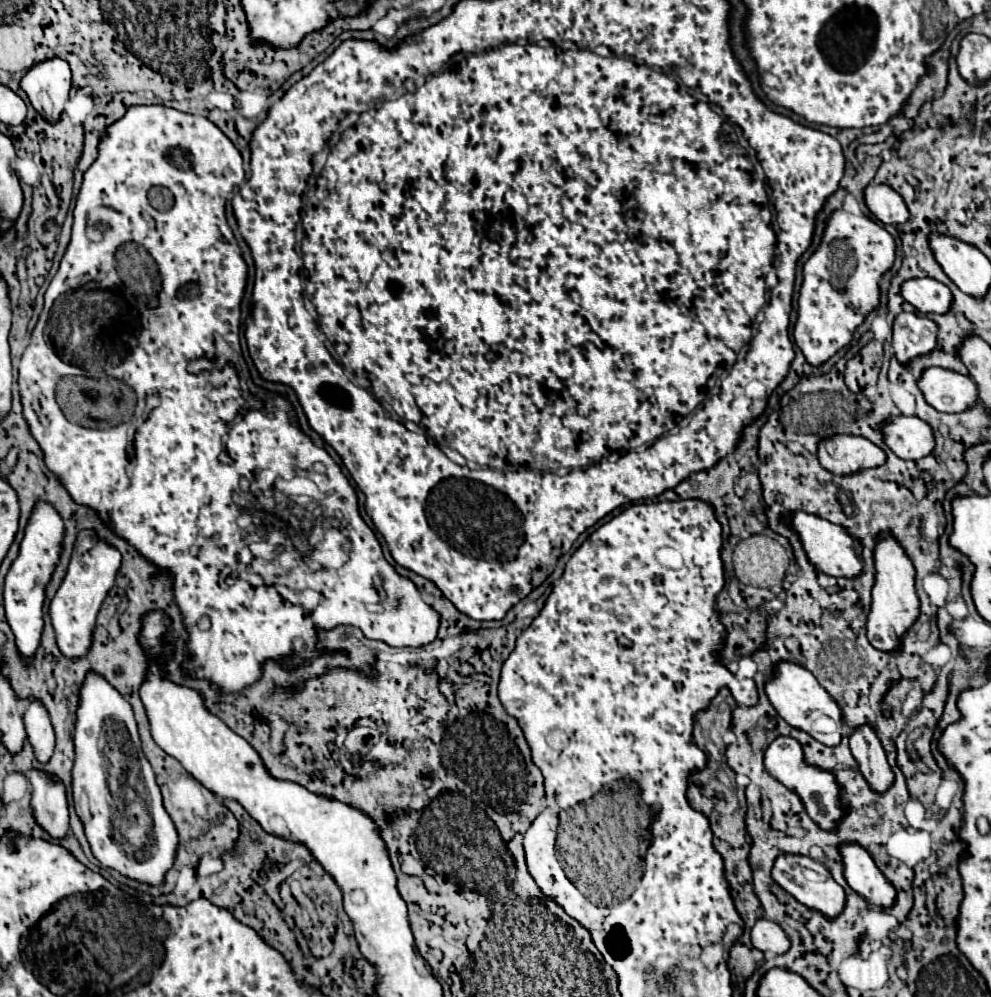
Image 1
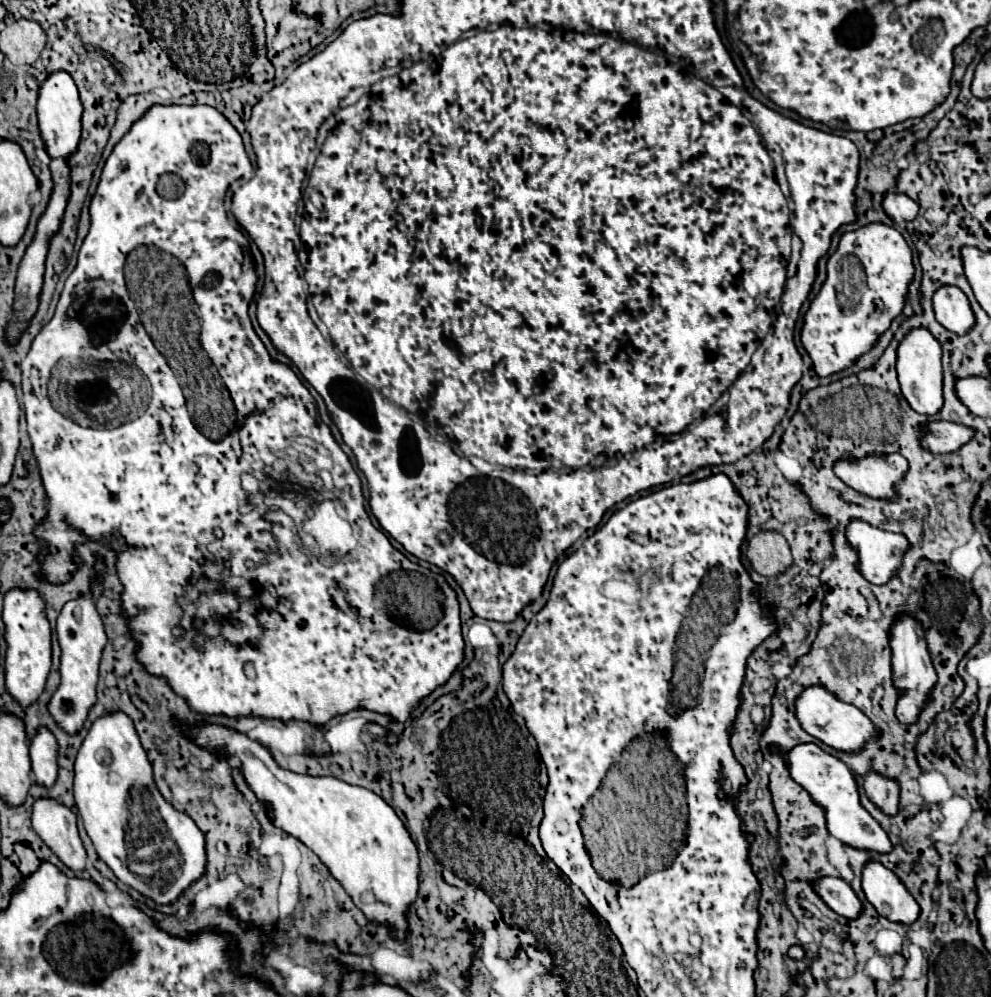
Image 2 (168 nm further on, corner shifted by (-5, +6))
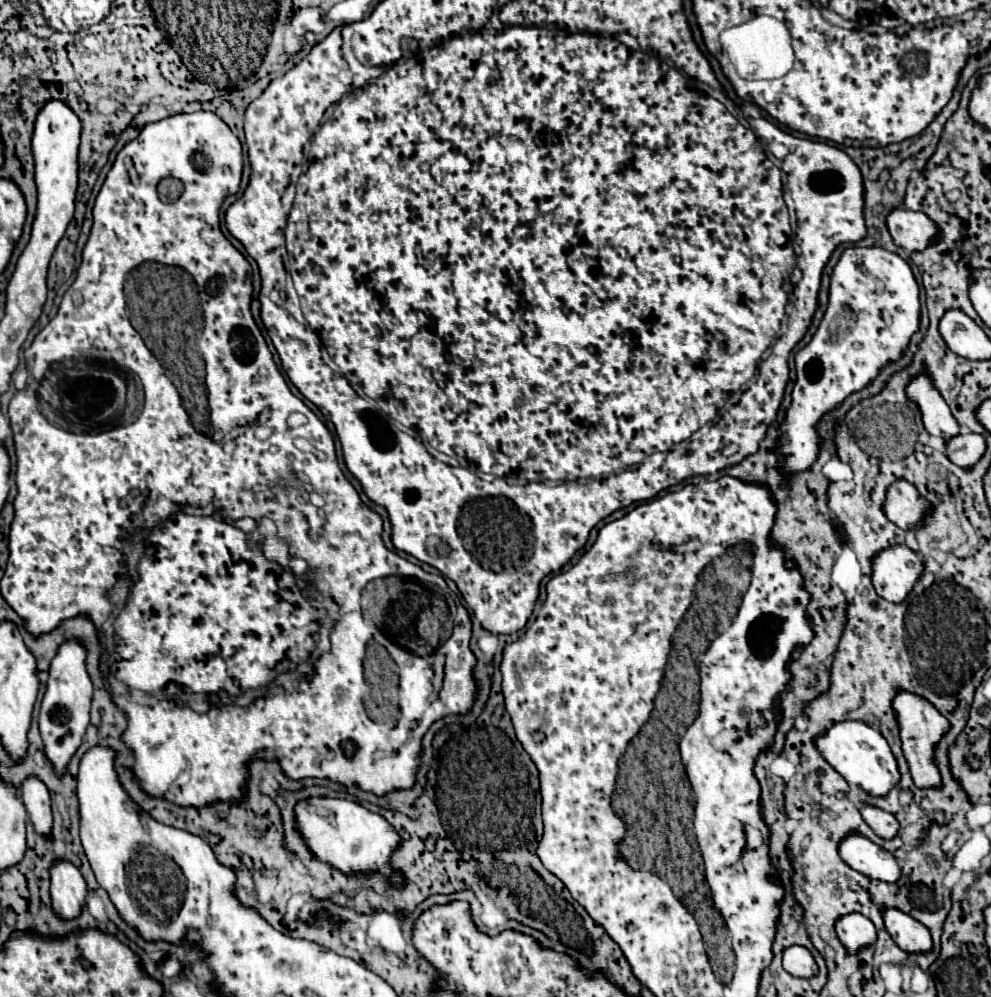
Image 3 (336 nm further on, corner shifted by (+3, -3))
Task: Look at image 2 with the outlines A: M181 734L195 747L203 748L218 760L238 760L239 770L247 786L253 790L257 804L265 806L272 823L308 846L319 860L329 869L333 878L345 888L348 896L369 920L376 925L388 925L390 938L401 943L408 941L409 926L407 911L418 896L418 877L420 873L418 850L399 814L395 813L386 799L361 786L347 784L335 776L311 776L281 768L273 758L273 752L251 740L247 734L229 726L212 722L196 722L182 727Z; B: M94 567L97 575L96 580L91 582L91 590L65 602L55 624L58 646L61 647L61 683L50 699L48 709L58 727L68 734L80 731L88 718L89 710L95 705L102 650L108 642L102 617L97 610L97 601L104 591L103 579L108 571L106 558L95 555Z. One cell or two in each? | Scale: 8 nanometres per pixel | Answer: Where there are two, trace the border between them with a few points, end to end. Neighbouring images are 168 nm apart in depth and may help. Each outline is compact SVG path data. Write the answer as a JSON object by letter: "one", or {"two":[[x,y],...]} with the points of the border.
{"A":"one","B":"one"}

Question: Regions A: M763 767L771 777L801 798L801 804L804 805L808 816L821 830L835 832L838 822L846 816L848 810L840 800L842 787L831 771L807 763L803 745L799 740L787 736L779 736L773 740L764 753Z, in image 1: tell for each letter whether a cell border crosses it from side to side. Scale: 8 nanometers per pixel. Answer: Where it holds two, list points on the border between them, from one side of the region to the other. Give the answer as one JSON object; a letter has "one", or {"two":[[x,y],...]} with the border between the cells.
{"A":"one"}

